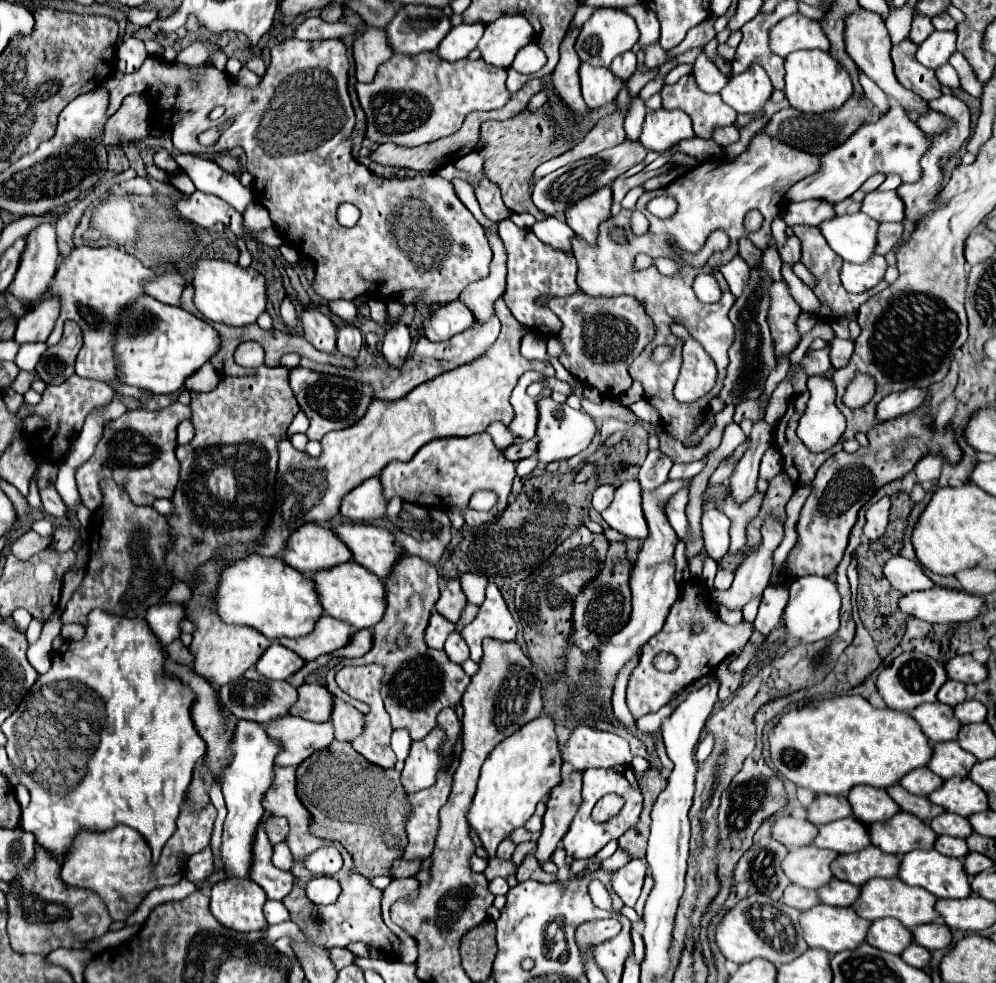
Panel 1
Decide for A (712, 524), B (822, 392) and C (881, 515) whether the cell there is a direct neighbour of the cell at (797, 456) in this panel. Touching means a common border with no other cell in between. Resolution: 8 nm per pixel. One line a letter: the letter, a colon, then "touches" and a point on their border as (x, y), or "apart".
A: apart
B: touches (808, 448)
C: apart

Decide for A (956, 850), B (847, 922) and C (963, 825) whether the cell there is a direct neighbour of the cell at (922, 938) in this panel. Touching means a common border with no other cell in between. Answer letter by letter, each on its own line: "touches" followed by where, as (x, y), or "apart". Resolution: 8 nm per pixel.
A: apart
B: apart
C: apart

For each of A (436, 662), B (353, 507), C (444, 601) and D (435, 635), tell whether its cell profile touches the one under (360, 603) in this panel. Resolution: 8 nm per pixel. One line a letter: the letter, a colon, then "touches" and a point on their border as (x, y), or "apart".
A: touches (385, 604)
B: apart
C: apart
D: apart

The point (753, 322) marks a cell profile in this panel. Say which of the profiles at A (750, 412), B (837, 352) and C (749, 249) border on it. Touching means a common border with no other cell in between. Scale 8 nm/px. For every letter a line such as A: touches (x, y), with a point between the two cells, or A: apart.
A: touches (746, 400)
B: apart
C: touches (755, 261)

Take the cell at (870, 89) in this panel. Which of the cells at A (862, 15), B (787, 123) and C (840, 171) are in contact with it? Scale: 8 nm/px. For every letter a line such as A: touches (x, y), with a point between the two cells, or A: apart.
A: touches (876, 84)
B: touches (870, 101)
C: touches (886, 112)

